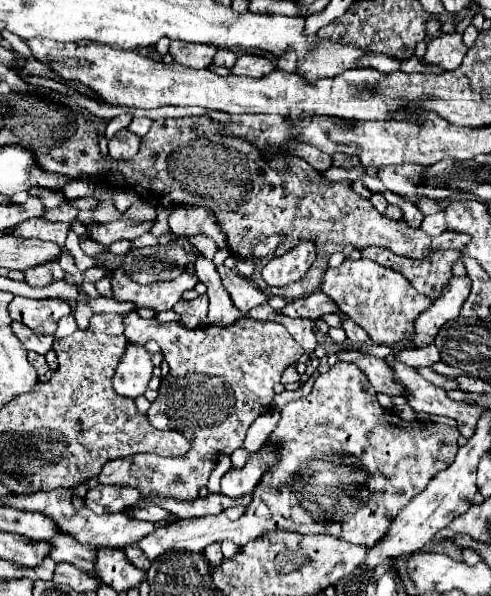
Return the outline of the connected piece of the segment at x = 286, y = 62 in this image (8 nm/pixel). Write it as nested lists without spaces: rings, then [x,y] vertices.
[[[293,51],[288,52],[284,57],[277,60],[278,69],[289,73],[295,73],[297,65],[297,57]]]

